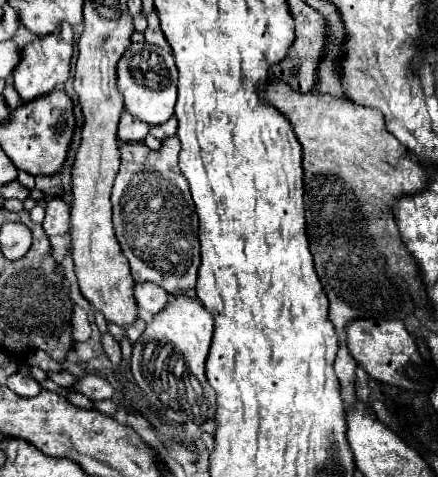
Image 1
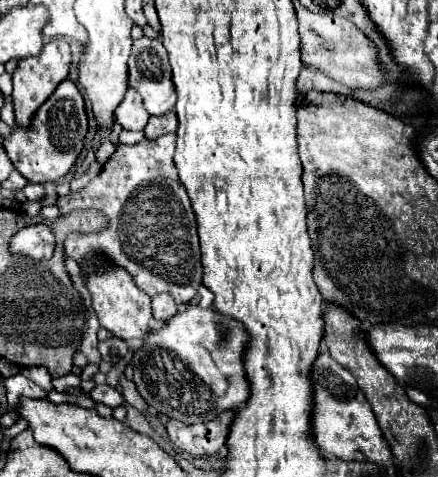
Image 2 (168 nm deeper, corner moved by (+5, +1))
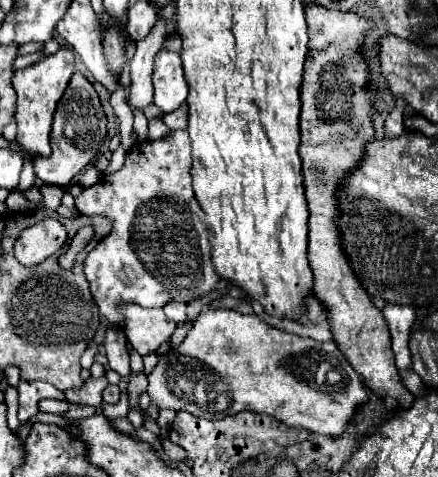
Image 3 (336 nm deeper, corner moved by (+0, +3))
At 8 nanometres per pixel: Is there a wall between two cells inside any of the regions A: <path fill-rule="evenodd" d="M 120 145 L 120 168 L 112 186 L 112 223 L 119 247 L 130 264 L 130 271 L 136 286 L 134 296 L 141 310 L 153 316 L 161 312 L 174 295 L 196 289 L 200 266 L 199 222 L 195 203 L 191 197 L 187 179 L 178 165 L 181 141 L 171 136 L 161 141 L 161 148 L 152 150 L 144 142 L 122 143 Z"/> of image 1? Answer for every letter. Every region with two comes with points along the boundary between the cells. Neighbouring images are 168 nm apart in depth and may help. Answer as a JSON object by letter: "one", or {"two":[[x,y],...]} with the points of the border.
{"A":{"two":[[136,283],[153,281],[160,285],[171,297]]}}

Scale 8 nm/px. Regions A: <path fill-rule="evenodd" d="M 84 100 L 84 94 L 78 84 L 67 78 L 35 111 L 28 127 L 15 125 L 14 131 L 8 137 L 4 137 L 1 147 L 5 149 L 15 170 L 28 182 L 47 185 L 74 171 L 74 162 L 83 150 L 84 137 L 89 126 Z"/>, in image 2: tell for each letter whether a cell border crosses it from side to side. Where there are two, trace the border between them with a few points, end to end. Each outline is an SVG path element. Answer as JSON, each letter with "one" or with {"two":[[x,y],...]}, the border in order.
{"A":"one"}

